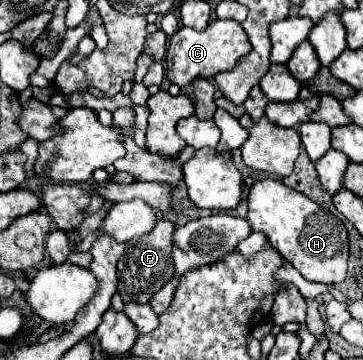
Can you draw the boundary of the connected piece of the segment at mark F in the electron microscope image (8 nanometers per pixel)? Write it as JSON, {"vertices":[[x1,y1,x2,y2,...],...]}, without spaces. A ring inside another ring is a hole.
{"vertices":[[157,219,155,227,149,233,135,237,135,239,125,243,125,253,123,253,123,257,119,259,119,265,117,265,117,279,119,279,117,291,121,293,125,303,129,303,129,301,149,303,153,293,163,283,167,283,175,277,173,259,171,259,173,231,175,231,175,225,169,219]]}

